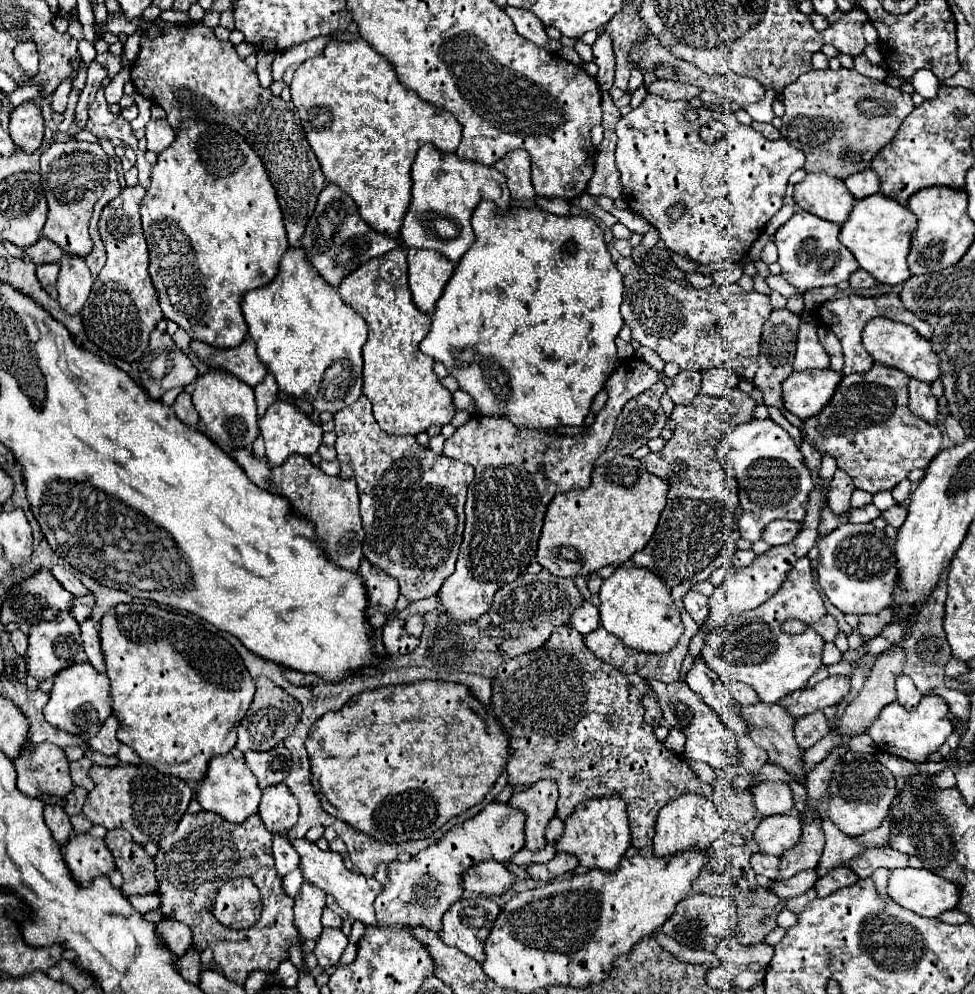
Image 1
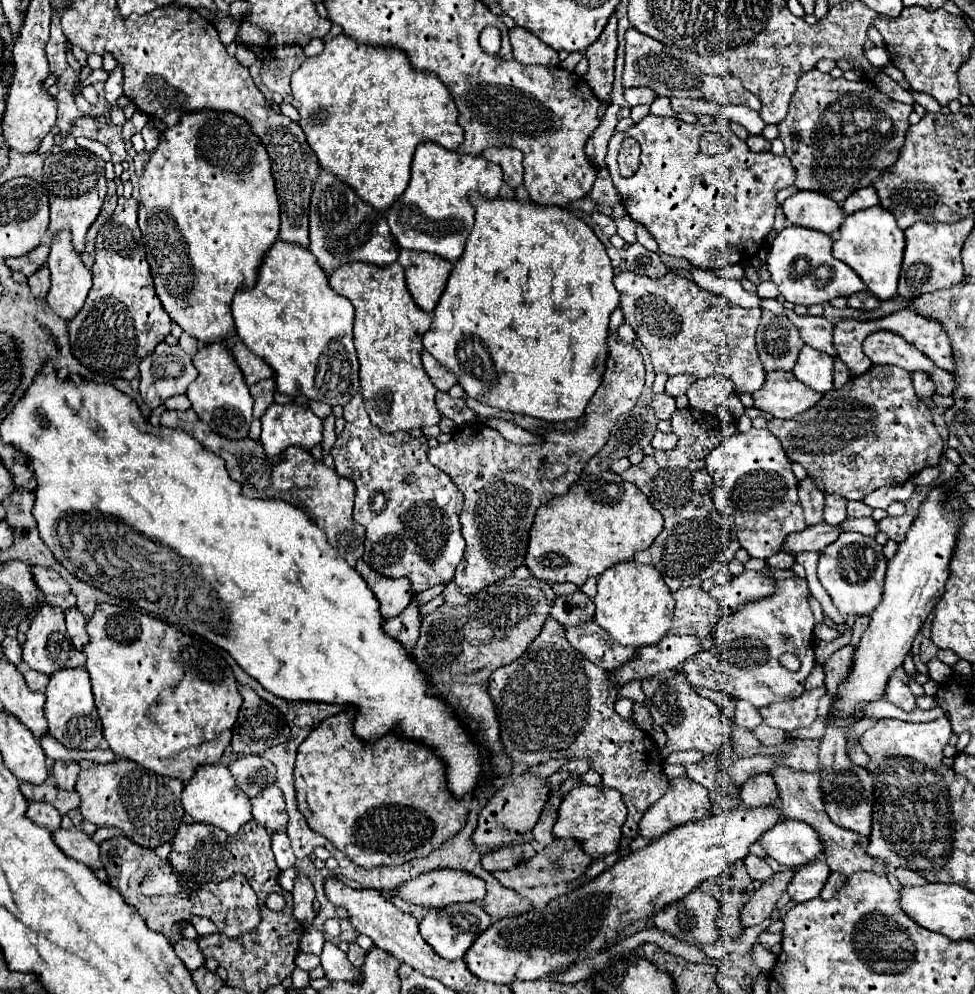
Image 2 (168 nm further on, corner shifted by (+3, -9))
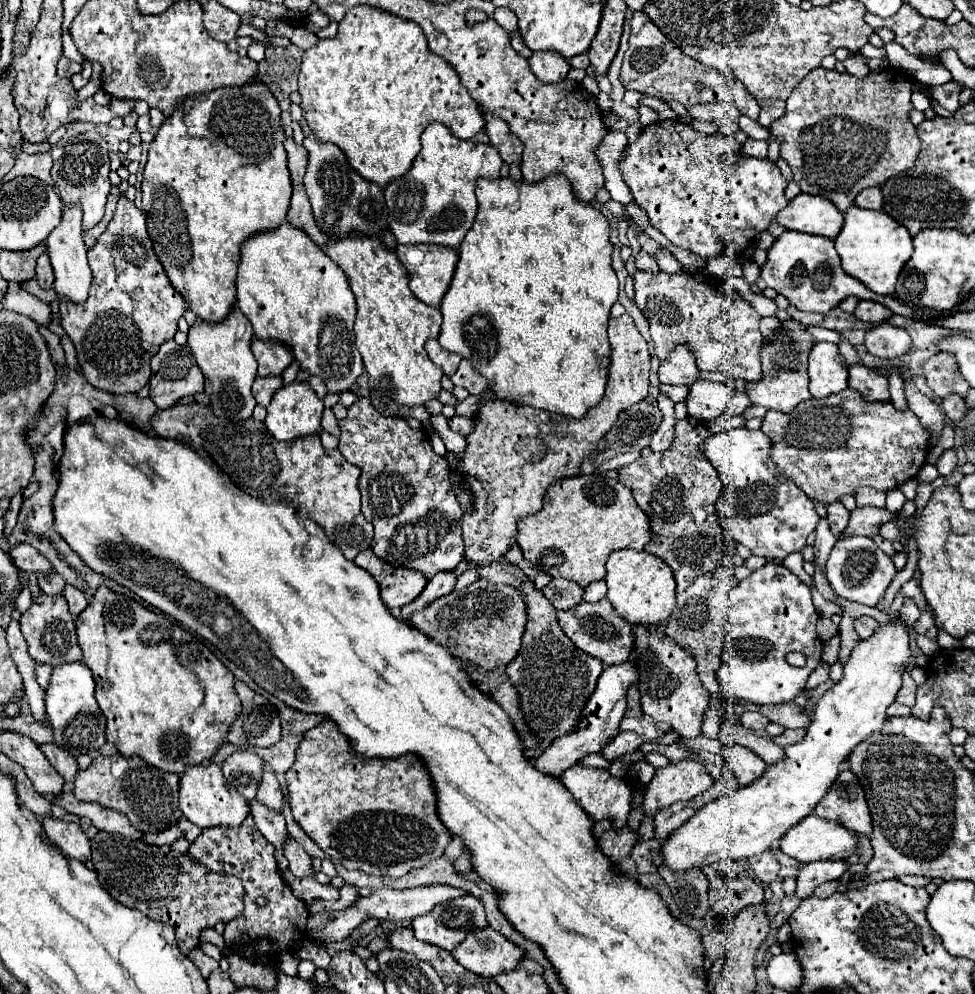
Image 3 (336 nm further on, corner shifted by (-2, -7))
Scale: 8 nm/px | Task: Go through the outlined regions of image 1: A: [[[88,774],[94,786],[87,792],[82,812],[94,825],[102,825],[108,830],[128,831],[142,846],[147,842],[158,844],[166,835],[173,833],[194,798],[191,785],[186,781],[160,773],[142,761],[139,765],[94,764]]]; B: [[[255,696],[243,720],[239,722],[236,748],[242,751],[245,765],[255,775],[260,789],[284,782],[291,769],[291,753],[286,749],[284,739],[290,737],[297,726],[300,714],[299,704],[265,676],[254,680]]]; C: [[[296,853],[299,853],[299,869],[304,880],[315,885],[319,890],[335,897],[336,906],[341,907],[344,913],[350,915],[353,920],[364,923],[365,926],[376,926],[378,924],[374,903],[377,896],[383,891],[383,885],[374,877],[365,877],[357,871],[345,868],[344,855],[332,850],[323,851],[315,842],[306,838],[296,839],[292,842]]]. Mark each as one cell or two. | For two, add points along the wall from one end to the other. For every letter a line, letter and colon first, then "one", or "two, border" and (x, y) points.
A: one
B: two, border (283, 742), (279, 742), (273, 748), (267, 750), (247, 750), (244, 753)
C: one

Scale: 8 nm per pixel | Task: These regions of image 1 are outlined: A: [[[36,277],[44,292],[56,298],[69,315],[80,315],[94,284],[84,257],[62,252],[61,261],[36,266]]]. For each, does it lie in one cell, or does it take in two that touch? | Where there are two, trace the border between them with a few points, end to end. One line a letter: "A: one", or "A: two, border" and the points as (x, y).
A: two, border (59, 264), (55, 284), (56, 298)

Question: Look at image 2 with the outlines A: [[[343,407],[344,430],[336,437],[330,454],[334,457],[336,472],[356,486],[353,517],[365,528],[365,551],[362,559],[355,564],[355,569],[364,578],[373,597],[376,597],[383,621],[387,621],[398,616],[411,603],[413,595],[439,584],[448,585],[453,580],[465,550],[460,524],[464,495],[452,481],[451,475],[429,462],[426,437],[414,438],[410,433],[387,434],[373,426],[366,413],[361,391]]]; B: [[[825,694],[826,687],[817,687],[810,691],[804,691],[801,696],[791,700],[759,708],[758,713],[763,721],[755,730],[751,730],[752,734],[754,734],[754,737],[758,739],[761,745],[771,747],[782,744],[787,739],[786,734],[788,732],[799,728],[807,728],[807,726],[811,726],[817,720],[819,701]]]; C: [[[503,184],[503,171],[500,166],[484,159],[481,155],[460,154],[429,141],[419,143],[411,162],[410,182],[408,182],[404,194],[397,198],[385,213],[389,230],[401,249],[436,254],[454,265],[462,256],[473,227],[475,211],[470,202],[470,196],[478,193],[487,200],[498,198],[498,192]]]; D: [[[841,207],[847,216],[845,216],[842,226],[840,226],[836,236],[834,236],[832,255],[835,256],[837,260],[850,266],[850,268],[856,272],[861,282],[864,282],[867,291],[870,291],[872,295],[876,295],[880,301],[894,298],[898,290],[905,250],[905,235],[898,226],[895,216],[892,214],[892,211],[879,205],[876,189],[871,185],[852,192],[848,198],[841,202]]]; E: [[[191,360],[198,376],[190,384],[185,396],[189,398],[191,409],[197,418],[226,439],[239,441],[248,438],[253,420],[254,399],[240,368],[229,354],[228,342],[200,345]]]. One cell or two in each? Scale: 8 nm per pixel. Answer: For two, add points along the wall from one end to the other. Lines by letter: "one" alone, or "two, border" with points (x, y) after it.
A: two, border (362, 559), (369, 567), (386, 577), (404, 577), (408, 581), (413, 594)
B: two, border (763, 722), (782, 729), (786, 733)
C: one
D: two, border (878, 205), (871, 205), (847, 214)
E: one

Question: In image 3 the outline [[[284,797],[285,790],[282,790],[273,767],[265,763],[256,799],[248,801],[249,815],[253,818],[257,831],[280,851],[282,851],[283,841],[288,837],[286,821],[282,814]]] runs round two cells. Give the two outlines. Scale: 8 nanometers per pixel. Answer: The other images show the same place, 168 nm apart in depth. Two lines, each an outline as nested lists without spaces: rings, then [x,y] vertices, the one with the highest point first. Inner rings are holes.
[[[265,763],[262,768],[261,781],[257,788],[256,799],[269,808],[282,811],[284,797],[285,790],[282,790],[273,767],[269,763]]]
[[[257,799],[249,800],[248,803],[249,815],[253,818],[257,831],[261,832],[276,850],[282,851],[282,843],[288,837],[282,811],[269,808]]]

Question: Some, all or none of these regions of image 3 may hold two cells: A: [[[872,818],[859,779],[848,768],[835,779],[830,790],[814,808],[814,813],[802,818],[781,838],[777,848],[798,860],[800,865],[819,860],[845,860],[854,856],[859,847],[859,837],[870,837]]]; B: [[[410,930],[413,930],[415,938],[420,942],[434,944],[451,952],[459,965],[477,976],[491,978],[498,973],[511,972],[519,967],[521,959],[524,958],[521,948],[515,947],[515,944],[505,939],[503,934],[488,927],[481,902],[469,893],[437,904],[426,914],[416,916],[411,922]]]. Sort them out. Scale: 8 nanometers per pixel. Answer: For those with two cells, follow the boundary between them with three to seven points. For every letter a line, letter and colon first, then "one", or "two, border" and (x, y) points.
A: two, border (814, 812), (820, 817), (838, 821), (860, 836)
B: two, border (487, 927), (471, 931), (451, 952)

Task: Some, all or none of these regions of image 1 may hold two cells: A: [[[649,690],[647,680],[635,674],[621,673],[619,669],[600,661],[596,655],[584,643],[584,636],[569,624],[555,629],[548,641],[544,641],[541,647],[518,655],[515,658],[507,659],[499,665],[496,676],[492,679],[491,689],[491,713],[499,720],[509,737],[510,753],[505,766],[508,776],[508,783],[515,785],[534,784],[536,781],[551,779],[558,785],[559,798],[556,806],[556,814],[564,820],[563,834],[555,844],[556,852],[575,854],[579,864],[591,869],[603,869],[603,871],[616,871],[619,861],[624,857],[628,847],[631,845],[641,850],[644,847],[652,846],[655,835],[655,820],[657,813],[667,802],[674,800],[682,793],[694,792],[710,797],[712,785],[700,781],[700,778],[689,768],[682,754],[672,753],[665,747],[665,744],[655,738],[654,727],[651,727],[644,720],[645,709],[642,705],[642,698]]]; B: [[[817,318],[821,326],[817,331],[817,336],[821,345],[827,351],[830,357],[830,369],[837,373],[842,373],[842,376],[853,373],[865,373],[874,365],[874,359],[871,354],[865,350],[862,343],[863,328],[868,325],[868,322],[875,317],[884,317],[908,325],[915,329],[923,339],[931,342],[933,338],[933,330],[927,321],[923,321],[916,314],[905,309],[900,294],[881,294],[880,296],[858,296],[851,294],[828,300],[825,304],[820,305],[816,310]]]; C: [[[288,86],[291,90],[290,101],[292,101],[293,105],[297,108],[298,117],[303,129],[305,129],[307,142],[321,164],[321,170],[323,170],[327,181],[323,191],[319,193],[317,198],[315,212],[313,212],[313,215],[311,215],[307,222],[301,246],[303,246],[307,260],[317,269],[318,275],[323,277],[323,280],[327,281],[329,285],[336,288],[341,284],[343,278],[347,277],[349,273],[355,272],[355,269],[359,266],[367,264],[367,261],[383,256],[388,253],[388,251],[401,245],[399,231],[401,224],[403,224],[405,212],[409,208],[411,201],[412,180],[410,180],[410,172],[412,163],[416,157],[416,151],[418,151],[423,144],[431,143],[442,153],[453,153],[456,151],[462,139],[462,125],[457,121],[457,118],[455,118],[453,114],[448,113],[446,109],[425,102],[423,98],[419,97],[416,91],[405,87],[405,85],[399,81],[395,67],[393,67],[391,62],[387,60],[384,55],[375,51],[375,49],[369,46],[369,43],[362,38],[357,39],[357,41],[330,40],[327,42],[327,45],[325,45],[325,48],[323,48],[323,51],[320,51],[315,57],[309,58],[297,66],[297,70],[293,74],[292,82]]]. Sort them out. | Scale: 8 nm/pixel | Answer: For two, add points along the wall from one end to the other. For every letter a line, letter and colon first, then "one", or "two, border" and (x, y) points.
A: two, border (565, 820), (572, 810), (586, 798), (616, 794), (625, 804), (631, 844)
B: two, border (821, 325), (826, 326), (840, 343), (843, 355), (842, 372)
C: two, border (327, 181), (333, 182), (352, 198), (360, 216), (373, 228), (379, 232), (398, 236)

